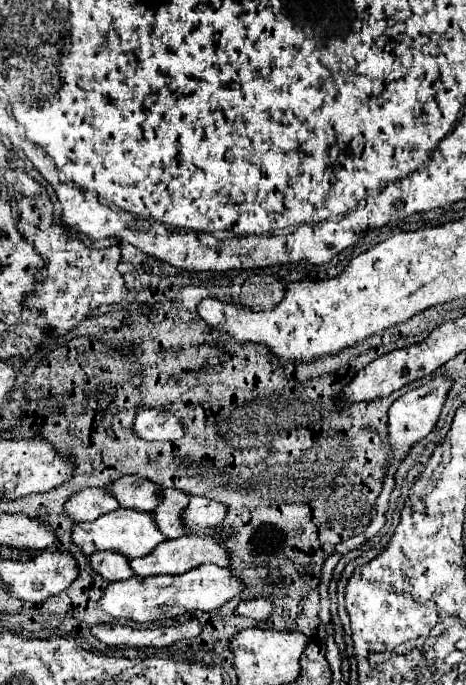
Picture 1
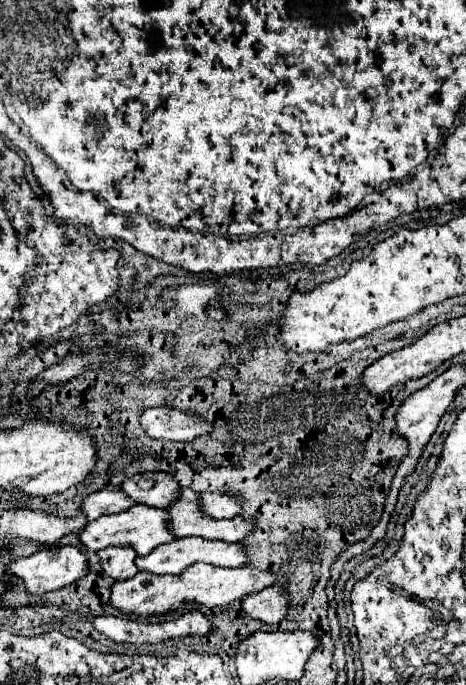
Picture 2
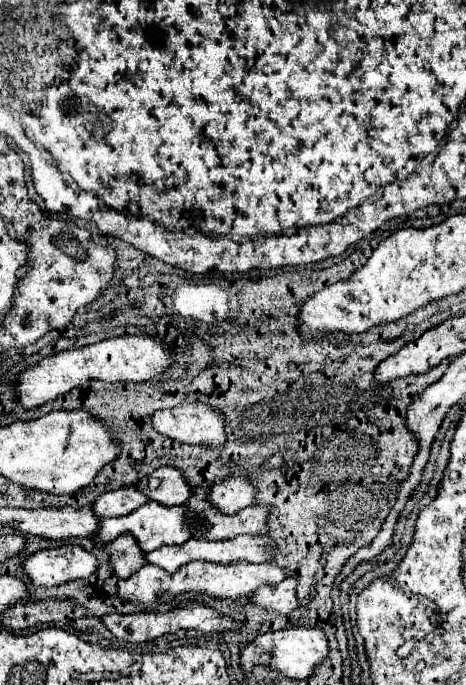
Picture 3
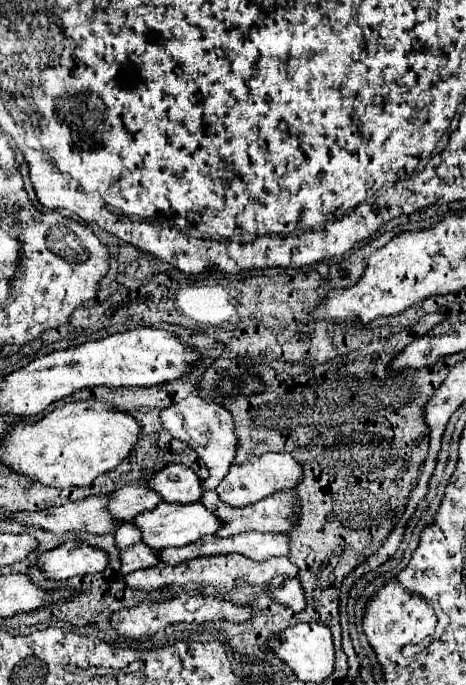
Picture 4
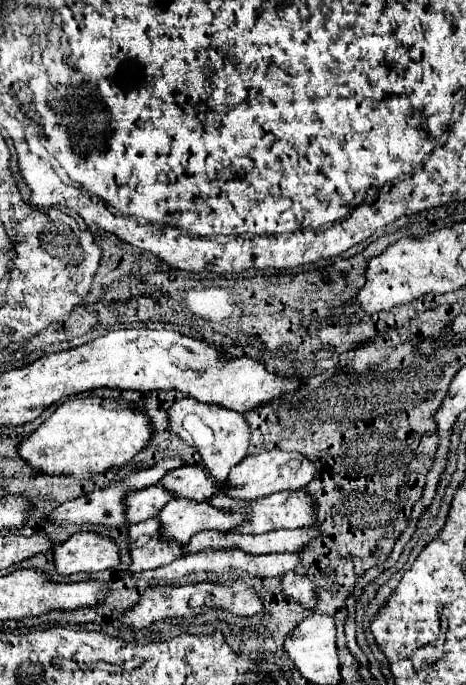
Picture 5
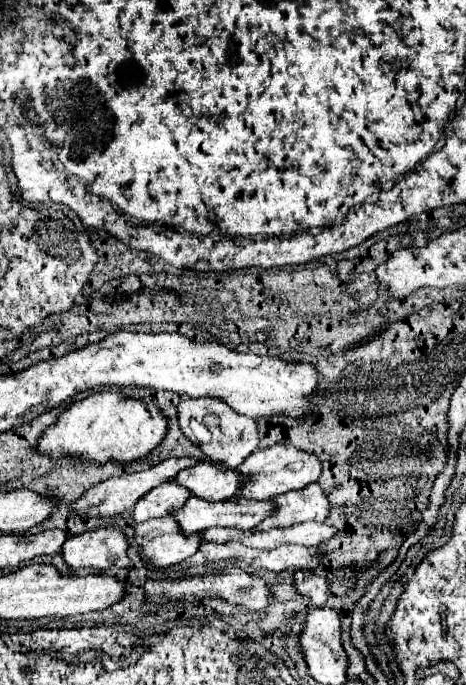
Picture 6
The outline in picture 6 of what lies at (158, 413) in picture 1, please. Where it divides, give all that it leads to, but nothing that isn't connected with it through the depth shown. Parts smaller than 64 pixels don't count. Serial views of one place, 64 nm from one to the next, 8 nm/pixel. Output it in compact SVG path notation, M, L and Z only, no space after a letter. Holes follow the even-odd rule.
M212 398L182 400L178 404L178 426L192 444L198 444L206 460L216 466L236 468L244 460L244 456L258 448L258 430L254 418L232 412L232 408L228 408L228 404L224 404L222 400Z

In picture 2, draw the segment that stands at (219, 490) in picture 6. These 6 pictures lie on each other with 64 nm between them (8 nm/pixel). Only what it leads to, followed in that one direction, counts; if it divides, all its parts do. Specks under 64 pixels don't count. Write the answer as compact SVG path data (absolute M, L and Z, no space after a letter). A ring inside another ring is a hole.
M136 474L120 484L120 490L138 504L166 508L178 492L178 484L168 474Z

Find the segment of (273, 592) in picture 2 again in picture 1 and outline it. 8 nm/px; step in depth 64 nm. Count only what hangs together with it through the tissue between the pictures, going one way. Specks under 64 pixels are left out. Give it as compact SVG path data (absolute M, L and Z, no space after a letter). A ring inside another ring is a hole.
M256 598L256 600L246 600L240 602L234 610L236 616L248 616L252 620L266 620L272 614L272 604L266 598Z

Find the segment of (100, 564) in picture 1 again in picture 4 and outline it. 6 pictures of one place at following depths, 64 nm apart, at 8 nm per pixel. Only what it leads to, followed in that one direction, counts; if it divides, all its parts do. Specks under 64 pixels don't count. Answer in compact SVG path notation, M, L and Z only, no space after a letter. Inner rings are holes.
M124 524L116 530L116 548L120 552L120 574L122 576L134 570L158 564L156 552L150 550L140 540L140 532L136 532L136 528L130 528L130 524Z

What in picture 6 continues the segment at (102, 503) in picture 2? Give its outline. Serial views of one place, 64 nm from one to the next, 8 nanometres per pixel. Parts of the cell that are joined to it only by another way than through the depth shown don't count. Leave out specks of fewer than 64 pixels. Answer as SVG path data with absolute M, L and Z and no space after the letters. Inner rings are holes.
M164 482L160 486L152 488L142 498L138 498L138 502L134 506L134 522L140 524L150 518L168 516L168 512L172 512L172 508L180 508L180 504L184 504L184 500L188 500L188 496L190 496L190 492L186 488L180 488L174 482Z

